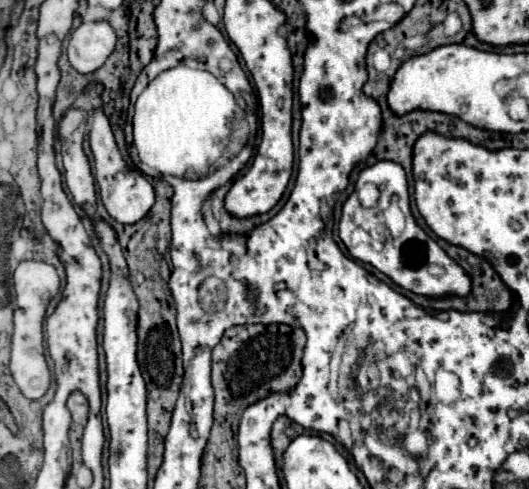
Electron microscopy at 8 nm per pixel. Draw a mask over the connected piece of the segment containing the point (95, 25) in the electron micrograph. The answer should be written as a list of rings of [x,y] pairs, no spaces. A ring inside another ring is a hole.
[[[108,20],[82,22],[70,36],[68,62],[80,74],[96,72],[112,54],[116,34]]]

